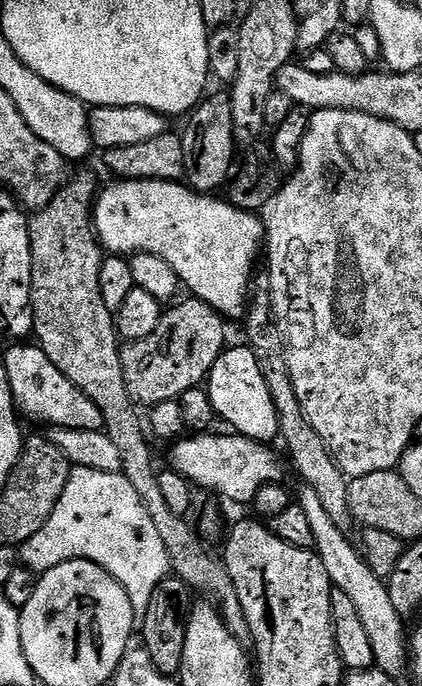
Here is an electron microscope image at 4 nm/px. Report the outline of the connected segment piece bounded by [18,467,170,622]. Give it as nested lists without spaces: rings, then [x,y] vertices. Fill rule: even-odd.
[[[73,467],[68,473],[68,481],[54,506],[54,514],[46,518],[46,526],[34,534],[25,544],[19,545],[20,563],[34,574],[43,574],[54,570],[54,566],[62,566],[62,562],[71,560],[89,560],[102,570],[106,570],[126,590],[132,603],[134,618],[144,621],[150,607],[150,598],[154,598],[154,590],[163,580],[170,576],[170,558],[166,554],[166,546],[150,514],[146,514],[146,506],[138,498],[134,486],[124,476],[123,472],[102,474],[102,470],[86,470]]]

